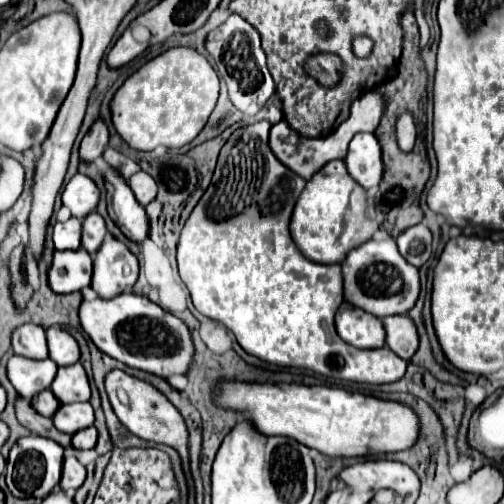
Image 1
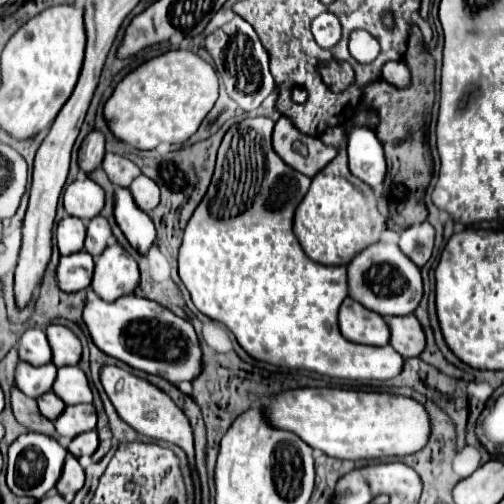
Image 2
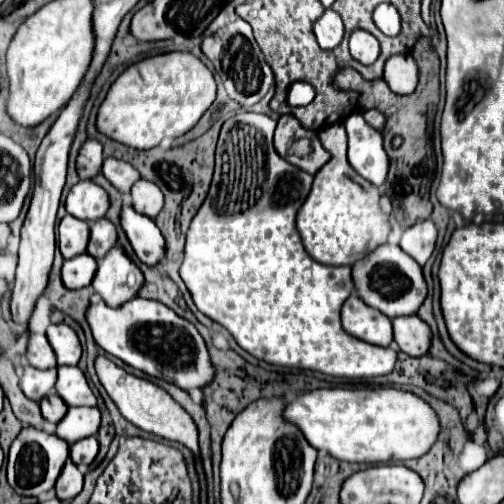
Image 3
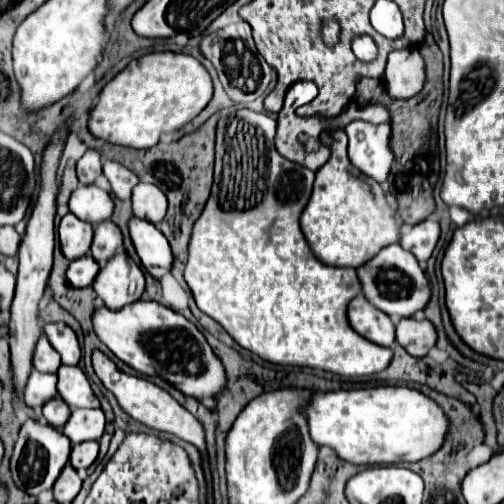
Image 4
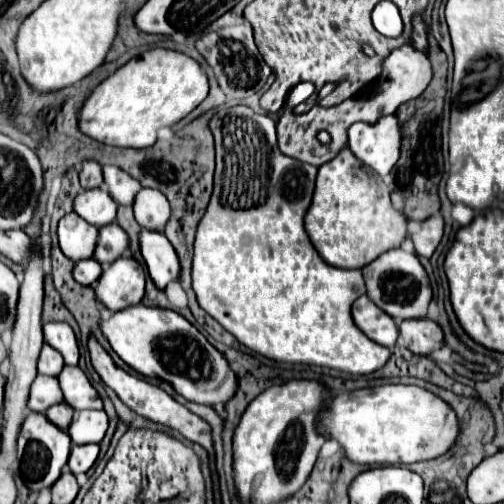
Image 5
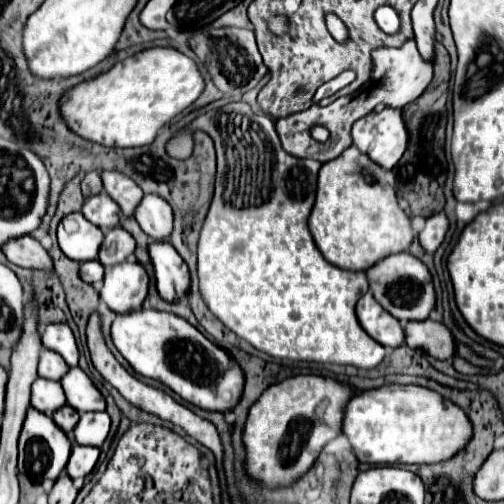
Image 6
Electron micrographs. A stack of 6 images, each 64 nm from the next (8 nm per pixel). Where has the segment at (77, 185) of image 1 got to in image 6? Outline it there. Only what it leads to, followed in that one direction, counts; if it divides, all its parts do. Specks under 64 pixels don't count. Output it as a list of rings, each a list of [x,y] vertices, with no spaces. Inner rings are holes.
[[[106,192],[84,198],[80,212],[86,220],[96,224],[102,232],[108,232],[108,228],[118,226],[118,220],[120,220],[120,206],[112,202]]]

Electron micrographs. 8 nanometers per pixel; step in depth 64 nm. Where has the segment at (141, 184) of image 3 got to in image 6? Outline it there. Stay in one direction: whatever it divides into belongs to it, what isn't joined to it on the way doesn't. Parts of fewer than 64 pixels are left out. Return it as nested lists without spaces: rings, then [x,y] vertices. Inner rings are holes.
[[[144,194],[134,212],[140,228],[154,240],[168,240],[172,232],[172,208],[158,194]]]

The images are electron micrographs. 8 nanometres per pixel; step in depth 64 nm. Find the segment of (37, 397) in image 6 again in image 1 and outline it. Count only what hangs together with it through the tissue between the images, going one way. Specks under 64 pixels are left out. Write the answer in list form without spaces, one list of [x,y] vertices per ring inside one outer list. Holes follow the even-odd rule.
[[[10,356],[8,360],[8,380],[16,388],[16,392],[30,400],[38,392],[50,388],[58,366],[46,358],[46,360],[32,360],[24,356]]]

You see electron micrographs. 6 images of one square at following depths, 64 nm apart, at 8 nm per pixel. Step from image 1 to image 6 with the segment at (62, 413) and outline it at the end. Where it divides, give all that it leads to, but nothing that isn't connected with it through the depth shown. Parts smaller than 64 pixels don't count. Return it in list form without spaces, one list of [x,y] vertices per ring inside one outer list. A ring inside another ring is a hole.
[[[84,412],[74,426],[74,440],[78,444],[102,446],[110,430],[110,416],[106,412]]]

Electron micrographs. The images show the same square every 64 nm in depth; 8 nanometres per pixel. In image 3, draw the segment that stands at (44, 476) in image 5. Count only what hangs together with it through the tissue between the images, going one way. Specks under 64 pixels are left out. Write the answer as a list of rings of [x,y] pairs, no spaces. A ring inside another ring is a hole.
[[[24,428],[10,446],[8,484],[20,496],[40,496],[42,492],[54,488],[66,458],[68,458],[68,444],[64,440],[36,428]]]

